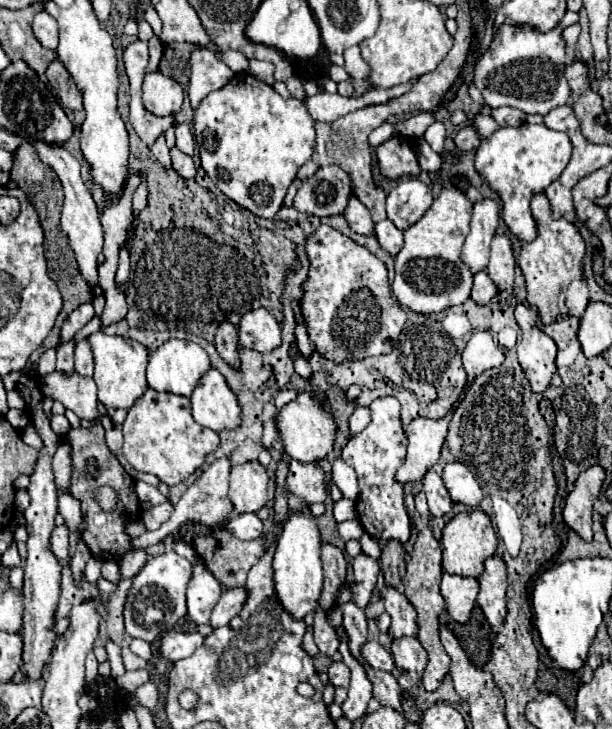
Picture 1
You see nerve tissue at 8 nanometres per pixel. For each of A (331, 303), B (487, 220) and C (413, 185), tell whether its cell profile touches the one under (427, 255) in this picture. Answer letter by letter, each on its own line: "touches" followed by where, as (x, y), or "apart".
A: touches (395, 298)
B: touches (463, 243)
C: touches (420, 217)

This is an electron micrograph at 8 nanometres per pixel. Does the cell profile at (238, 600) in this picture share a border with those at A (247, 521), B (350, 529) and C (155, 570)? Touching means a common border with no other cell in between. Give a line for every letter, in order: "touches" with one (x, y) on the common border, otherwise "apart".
A: apart
B: apart
C: apart

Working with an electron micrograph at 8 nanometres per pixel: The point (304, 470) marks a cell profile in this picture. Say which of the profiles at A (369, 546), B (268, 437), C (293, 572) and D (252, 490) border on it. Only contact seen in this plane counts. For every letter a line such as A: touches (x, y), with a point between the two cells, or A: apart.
A: apart
B: apart
C: touches (298, 499)
D: apart

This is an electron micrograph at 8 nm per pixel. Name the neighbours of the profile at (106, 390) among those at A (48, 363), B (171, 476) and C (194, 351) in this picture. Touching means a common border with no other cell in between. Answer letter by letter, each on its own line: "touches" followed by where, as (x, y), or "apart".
A: apart
B: touches (138, 399)
C: touches (145, 371)

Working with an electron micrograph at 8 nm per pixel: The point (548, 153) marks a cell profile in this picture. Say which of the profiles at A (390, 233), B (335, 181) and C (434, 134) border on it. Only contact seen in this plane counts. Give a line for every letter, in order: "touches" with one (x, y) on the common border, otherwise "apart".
A: apart
B: apart
C: apart

